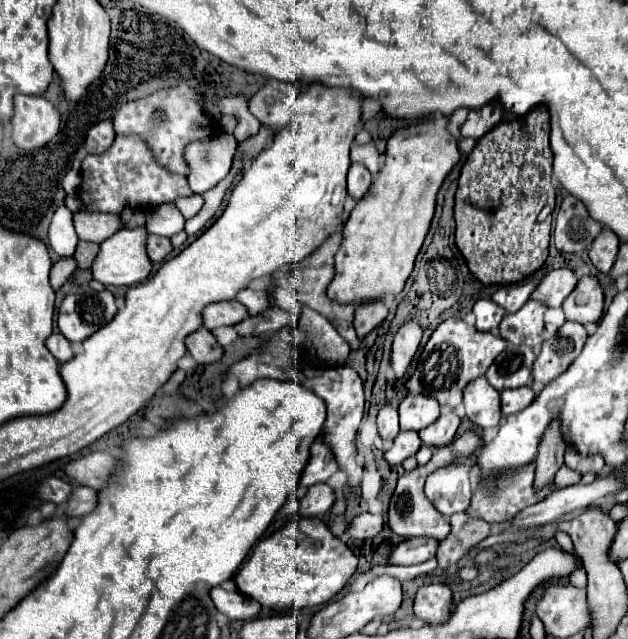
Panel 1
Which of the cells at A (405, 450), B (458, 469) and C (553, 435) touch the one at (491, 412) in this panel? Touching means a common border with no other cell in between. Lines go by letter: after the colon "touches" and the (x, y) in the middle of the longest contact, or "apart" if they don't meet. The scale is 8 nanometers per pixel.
A: apart
B: apart
C: apart

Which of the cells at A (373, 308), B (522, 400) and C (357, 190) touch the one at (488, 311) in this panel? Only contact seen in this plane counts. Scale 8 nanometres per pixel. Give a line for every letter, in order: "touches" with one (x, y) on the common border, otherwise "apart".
A: apart
B: apart
C: apart

